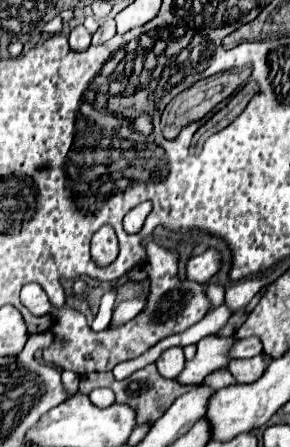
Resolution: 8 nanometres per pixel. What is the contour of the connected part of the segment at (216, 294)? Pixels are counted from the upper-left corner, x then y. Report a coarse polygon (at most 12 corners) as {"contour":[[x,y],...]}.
{"contour":[[219,284],[207,288],[209,312],[223,304],[225,288]]}

